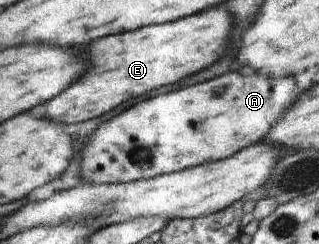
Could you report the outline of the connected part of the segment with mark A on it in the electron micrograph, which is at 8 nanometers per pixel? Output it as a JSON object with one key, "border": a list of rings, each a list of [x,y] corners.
{"border":[[[256,70],[228,71],[214,79],[172,90],[124,110],[112,120],[100,124],[80,150],[80,176],[85,182],[114,184],[152,179],[202,164],[225,160],[250,145],[264,141],[268,130],[300,98],[294,76],[273,78],[260,76]]]}

